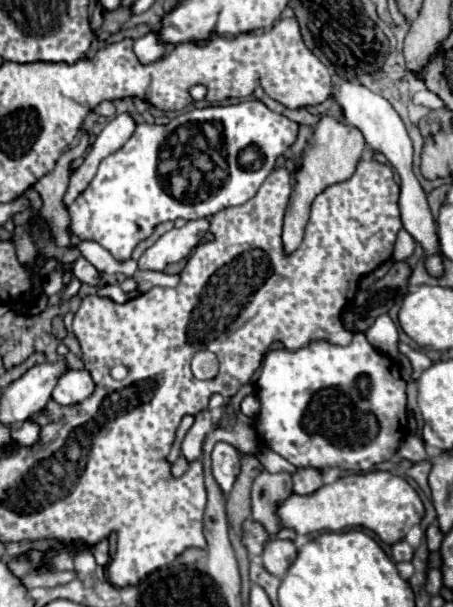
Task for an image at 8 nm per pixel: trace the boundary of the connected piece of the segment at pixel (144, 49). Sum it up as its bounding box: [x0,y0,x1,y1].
[134,33,166,65]

